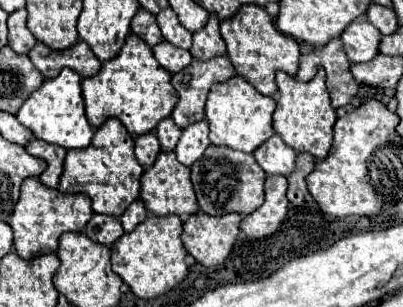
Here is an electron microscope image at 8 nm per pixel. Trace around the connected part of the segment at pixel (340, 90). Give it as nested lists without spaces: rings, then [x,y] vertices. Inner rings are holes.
[[[339,38],[329,40],[325,46],[315,48],[309,54],[301,54],[297,78],[307,82],[317,74],[319,68],[325,68],[327,72],[327,90],[333,108],[337,110],[349,104],[351,98],[357,94],[357,82],[349,72],[349,58]]]

